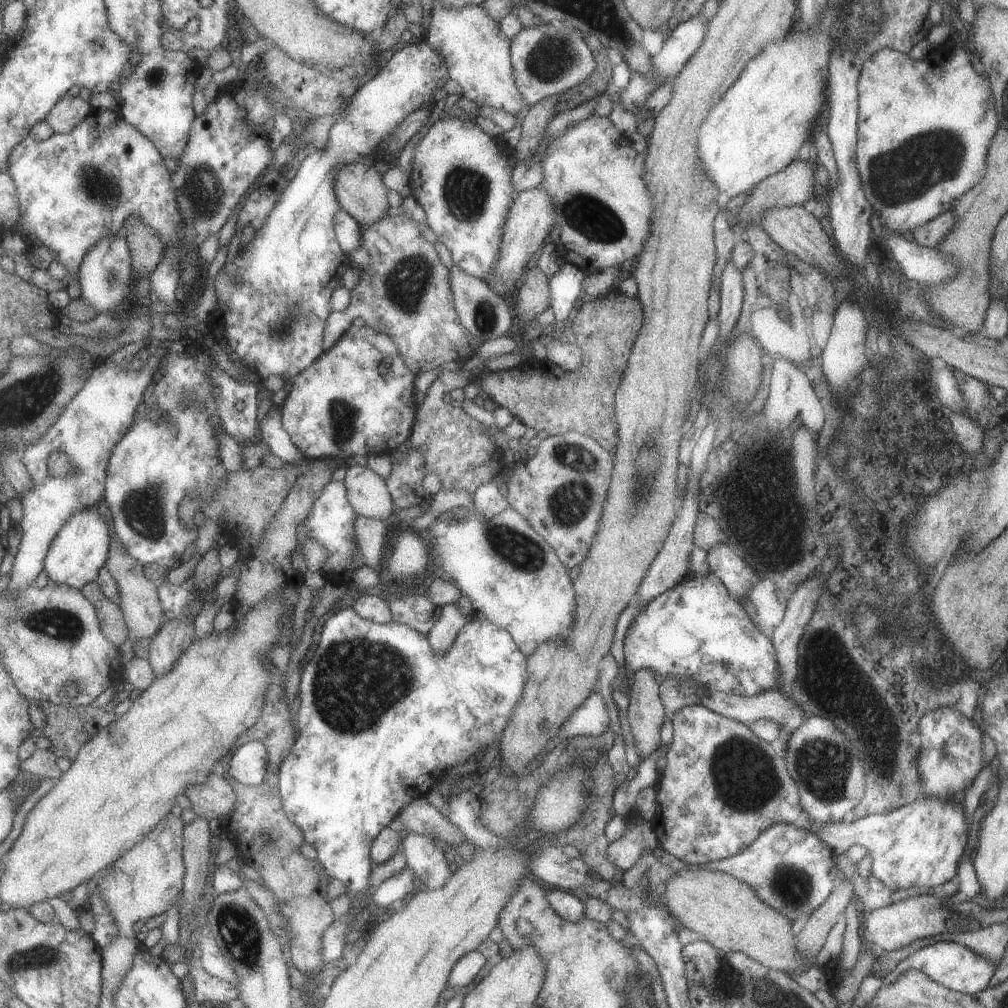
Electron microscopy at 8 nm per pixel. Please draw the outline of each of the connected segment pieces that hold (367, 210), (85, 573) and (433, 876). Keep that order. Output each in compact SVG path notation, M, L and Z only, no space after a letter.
M349 163L338 174L336 193L340 205L363 226L374 225L387 217L389 191L383 174L373 166Z
M86 509L70 518L59 531L46 556L45 572L48 582L67 585L80 591L91 581L97 581L110 555L111 529L97 509Z
M410 832L402 842L402 850L408 858L408 866L427 888L443 888L453 876L438 838Z

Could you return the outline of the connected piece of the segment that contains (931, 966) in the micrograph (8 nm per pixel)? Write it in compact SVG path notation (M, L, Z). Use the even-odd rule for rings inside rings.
M937 940L934 944L920 948L902 959L892 975L897 976L897 974L907 969L917 969L942 987L963 994L973 994L987 988L989 978L994 973L996 966L988 963L981 955L959 943Z

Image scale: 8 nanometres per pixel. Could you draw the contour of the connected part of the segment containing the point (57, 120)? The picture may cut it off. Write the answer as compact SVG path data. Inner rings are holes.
M81 96L63 97L50 112L47 122L57 133L70 133L78 127L88 116L95 113L91 102L83 100Z

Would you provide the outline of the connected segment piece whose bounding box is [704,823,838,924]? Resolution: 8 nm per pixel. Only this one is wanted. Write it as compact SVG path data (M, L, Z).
M785 823L768 826L749 846L739 851L739 854L720 861L711 861L704 868L730 874L733 878L744 882L757 894L760 901L788 918L791 924L796 924L799 916L809 916L831 894L838 869L832 850L818 836Z

